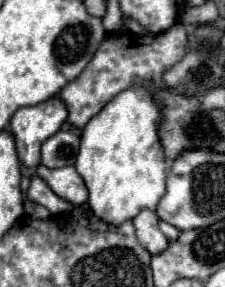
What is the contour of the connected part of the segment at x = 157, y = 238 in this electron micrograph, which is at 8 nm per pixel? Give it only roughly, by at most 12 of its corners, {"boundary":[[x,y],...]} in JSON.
{"boundary":[[141,210],[133,224],[151,254],[169,246],[153,210]]}

